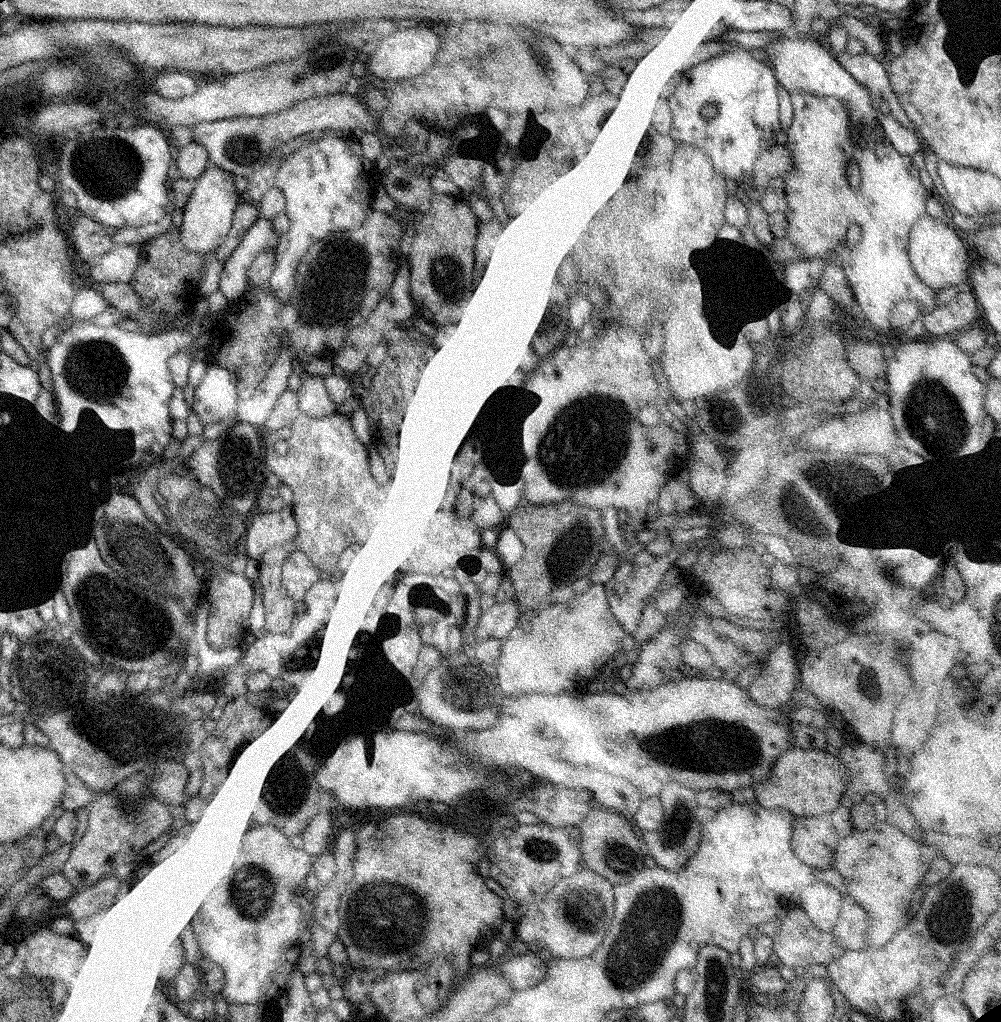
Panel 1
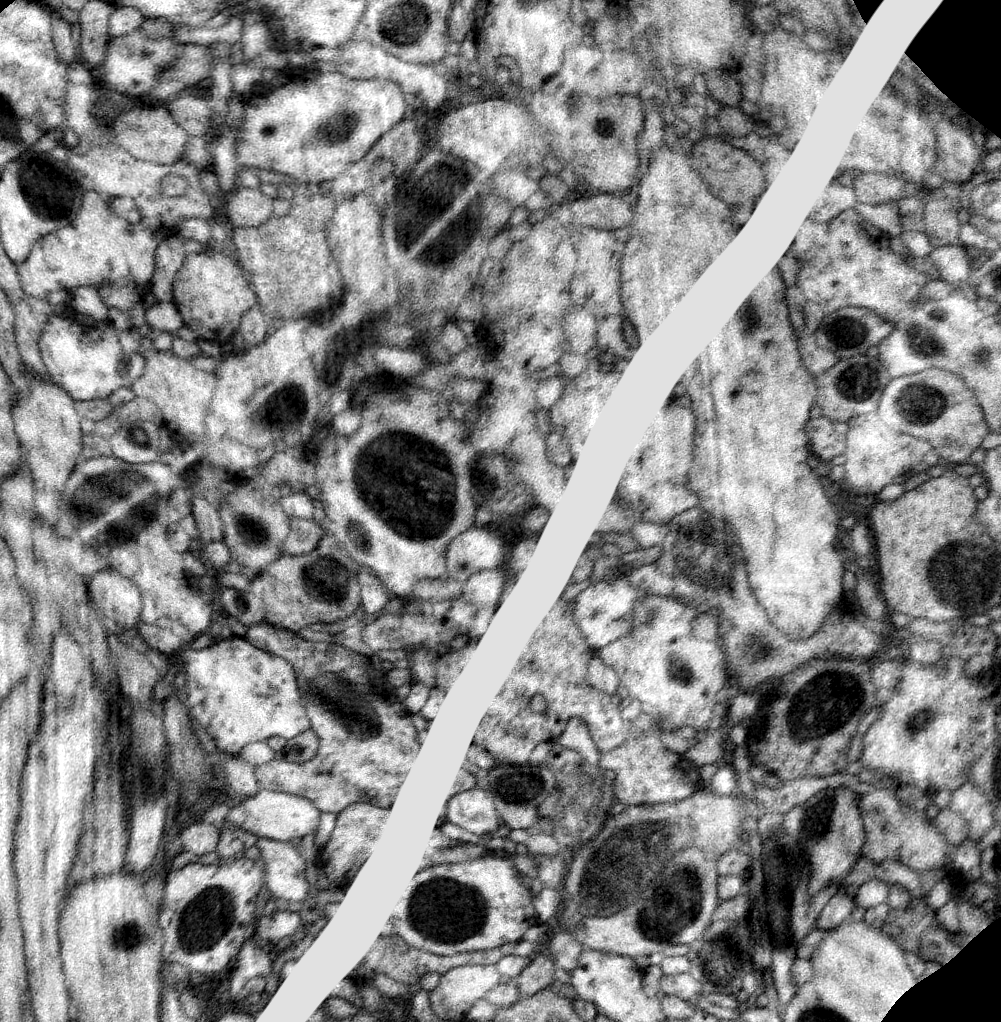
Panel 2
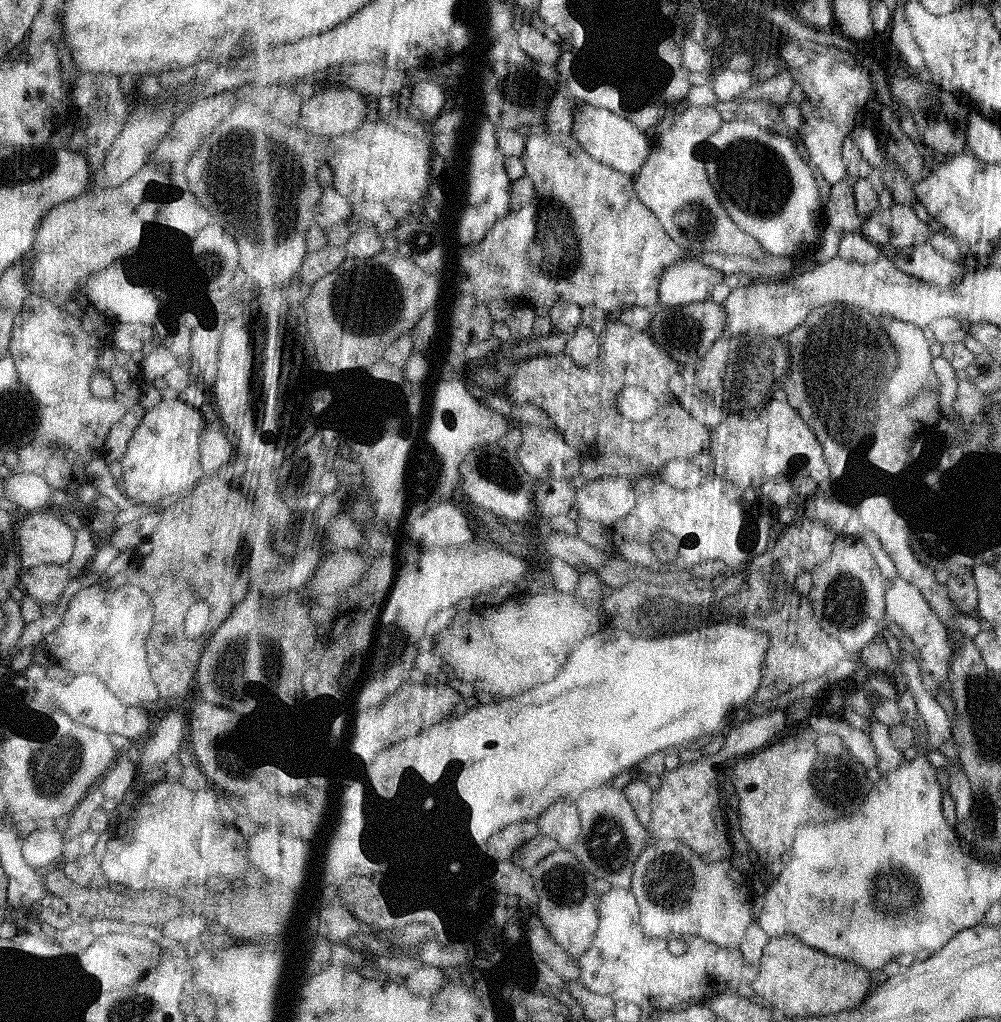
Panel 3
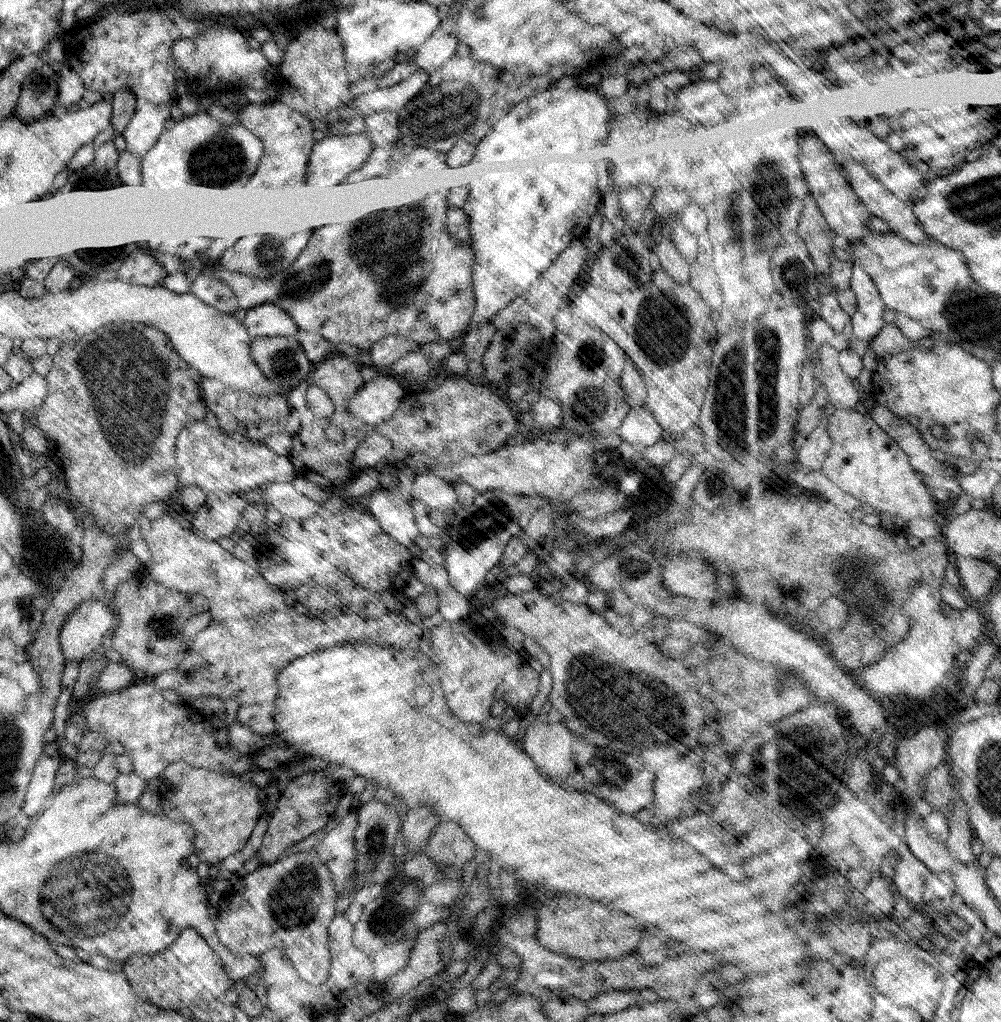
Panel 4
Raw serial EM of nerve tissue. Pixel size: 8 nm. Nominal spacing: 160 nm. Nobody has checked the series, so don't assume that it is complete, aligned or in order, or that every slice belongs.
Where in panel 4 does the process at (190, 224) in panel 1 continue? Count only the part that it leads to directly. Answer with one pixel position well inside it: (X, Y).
(334, 157)

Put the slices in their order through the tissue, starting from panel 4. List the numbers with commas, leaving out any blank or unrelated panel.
4, 3, 2, 1

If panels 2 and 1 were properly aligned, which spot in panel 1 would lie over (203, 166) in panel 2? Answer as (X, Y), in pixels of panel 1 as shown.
(906, 309)

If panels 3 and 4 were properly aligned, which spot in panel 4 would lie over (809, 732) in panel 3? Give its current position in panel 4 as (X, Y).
(195, 752)

